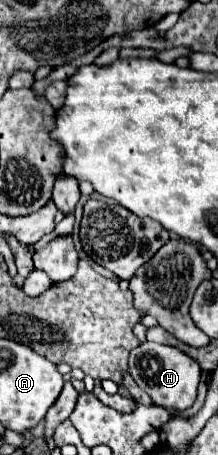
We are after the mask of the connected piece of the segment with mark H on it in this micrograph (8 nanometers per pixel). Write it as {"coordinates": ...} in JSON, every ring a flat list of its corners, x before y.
{"coordinates":[[144,341,136,349,130,351,128,371,134,377,134,381,138,383,138,387,142,391,146,391,150,395,150,399,160,407,184,411,184,409,190,409,192,403,196,401,196,389,200,383,202,369,196,359,186,355,178,347]]}

